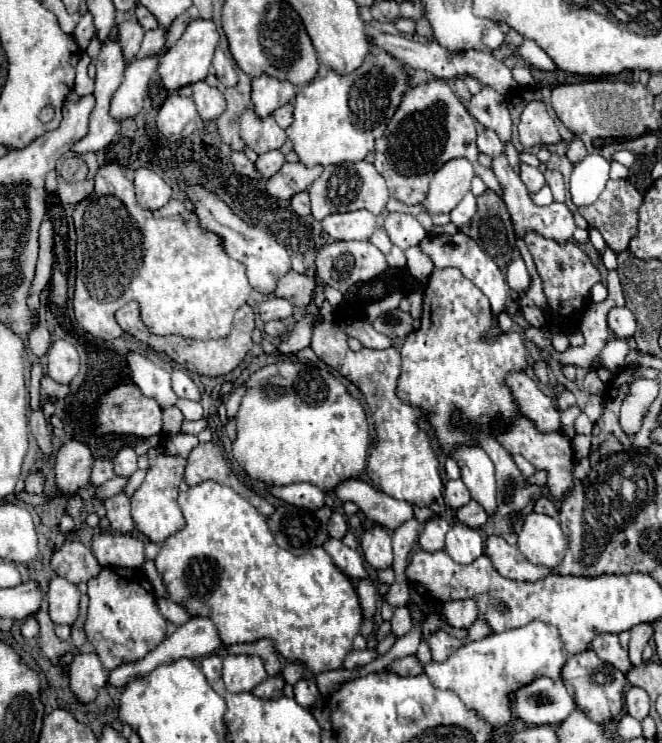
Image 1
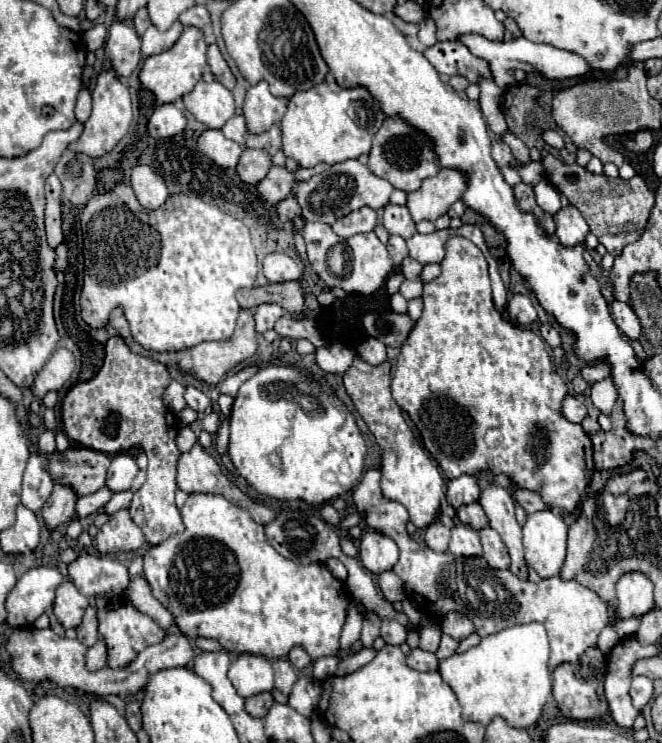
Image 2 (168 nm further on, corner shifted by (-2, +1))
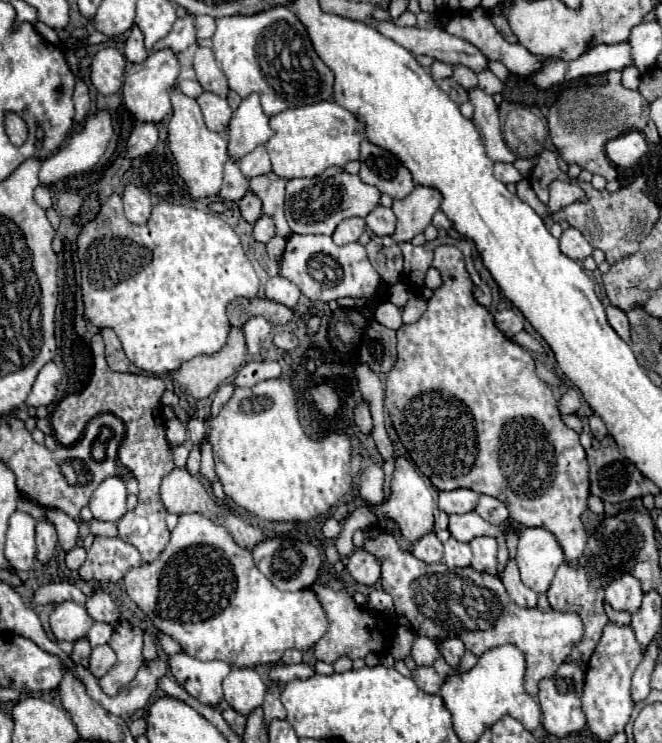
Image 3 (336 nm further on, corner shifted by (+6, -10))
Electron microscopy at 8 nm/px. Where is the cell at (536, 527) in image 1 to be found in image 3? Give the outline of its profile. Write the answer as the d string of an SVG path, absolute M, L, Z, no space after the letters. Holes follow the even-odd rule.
M523 528L517 544L517 566L521 580L537 594L547 592L557 568L565 562L555 536L545 528Z

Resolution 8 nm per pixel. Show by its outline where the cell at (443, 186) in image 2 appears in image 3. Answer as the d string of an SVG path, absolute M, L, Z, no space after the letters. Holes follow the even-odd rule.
M415 186L409 196L393 200L397 226L391 238L395 242L409 242L415 234L421 234L431 224L431 218L439 210L439 204L441 194L435 188L427 186Z

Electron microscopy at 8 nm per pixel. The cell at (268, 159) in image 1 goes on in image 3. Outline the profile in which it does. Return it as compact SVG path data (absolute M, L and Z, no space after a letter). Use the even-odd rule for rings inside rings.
M227 160L223 186L219 190L219 196L223 196L223 200L239 202L247 194L247 190L249 190L249 180L241 174L239 164L235 160Z

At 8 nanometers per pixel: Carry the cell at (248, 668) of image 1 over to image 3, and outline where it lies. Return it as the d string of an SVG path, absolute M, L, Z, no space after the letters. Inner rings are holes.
M233 668L223 680L223 694L235 712L249 716L263 704L265 684L253 668Z

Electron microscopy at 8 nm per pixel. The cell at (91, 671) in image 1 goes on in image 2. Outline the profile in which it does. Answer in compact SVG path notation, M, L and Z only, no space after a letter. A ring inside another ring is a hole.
M99 639L93 647L87 649L87 669L97 671L103 667L107 667L107 647L105 641Z

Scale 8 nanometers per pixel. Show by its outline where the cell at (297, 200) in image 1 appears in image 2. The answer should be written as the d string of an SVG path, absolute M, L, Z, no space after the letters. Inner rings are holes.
M289 195L287 199L283 199L277 205L277 213L279 213L279 221L289 221L289 219L301 215L301 205L299 205L297 197L295 195Z

